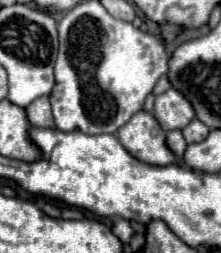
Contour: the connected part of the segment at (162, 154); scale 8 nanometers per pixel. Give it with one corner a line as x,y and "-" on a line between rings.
139,110
123,128
119,128
117,138
141,162
165,166
177,160
165,144
165,132
159,122
145,110

